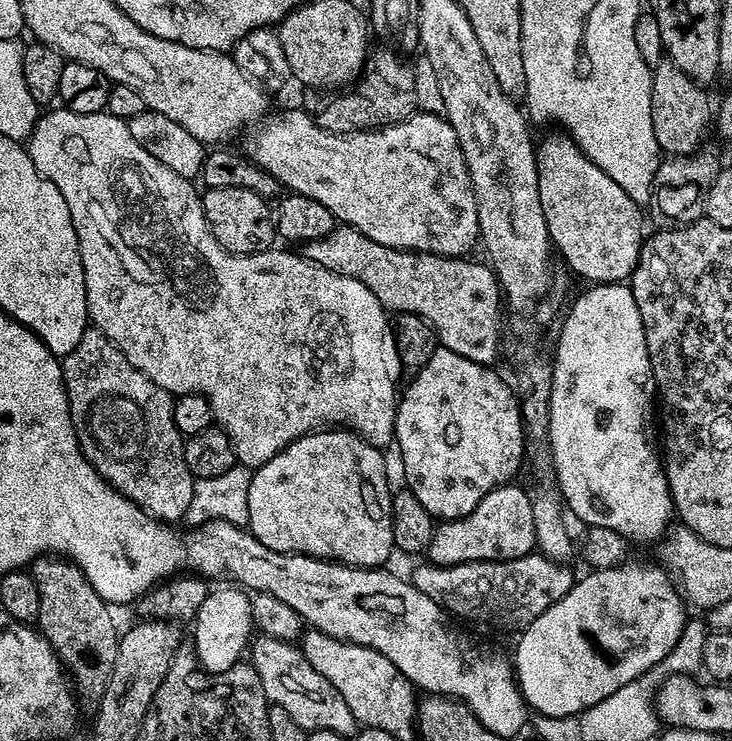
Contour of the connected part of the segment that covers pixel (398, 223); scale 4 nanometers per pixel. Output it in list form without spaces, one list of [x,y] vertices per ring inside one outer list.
[[[296,108],[290,109],[285,116],[271,116],[269,115],[255,129],[257,132],[253,134],[246,152],[258,167],[264,168],[274,179],[280,181],[289,193],[306,195],[314,198],[314,202],[322,202],[322,206],[326,206],[330,210],[330,214],[335,216],[341,225],[366,234],[366,238],[374,238],[374,242],[382,242],[382,246],[401,248],[403,252],[432,252],[436,256],[457,258],[467,257],[471,253],[468,251],[475,244],[477,247],[480,240],[480,223],[478,222],[478,206],[470,170],[466,166],[466,158],[462,154],[458,134],[454,134],[454,130],[448,125],[447,119],[443,115],[432,110],[420,110],[397,124],[388,124],[385,128],[374,128],[366,132],[351,132],[349,136],[339,136],[330,130],[322,130],[322,126],[318,126],[311,115],[307,116],[306,113],[299,112]]]

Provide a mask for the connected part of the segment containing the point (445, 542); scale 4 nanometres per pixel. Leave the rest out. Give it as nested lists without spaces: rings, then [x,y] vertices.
[[[509,482],[490,490],[469,516],[443,521],[433,531],[426,556],[433,564],[461,564],[475,560],[513,560],[533,555],[535,548],[532,497],[516,482]]]

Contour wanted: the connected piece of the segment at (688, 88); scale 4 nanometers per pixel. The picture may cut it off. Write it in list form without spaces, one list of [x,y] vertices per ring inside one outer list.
[[[664,58],[652,68],[652,121],[661,153],[687,156],[701,147],[700,139],[714,116],[714,104],[700,88],[703,87],[670,59]]]

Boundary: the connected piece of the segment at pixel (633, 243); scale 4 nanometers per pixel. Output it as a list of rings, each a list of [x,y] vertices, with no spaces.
[[[567,134],[548,136],[536,144],[536,169],[538,170],[538,198],[542,202],[542,214],[546,218],[546,230],[553,249],[568,263],[572,272],[592,284],[618,284],[627,281],[640,260],[640,246],[646,239],[644,220],[640,217],[641,205],[635,204],[590,158],[586,158],[572,137]]]

